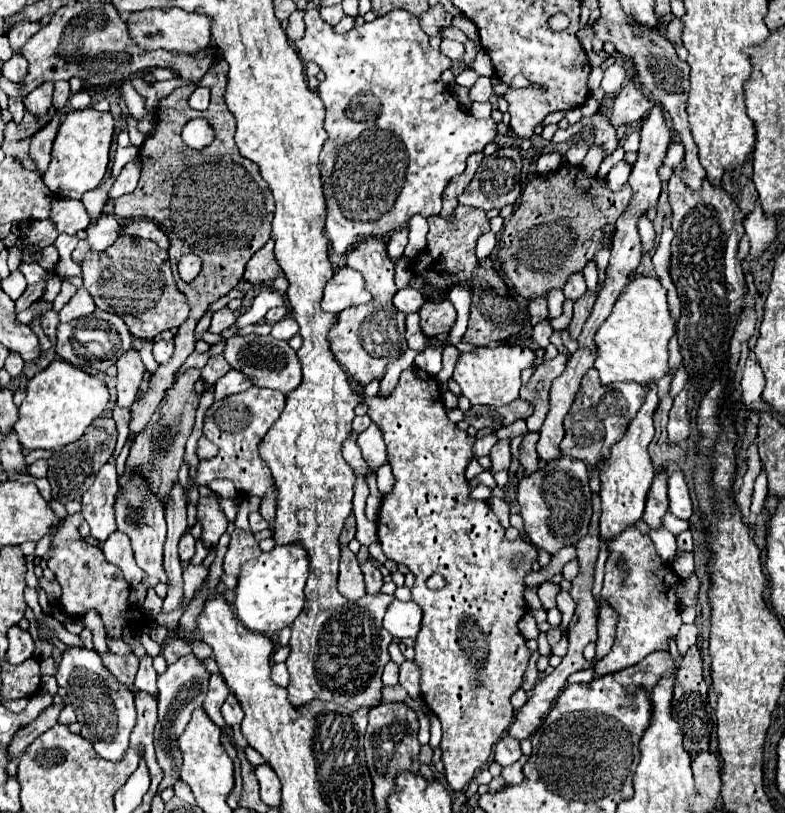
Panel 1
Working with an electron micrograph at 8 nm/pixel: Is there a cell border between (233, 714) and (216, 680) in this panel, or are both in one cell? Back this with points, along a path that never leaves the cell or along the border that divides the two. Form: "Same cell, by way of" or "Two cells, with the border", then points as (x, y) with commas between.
Two cells, with the border (228, 729), (221, 709), (224, 705), (224, 702), (226, 701), (226, 698), (231, 693)

